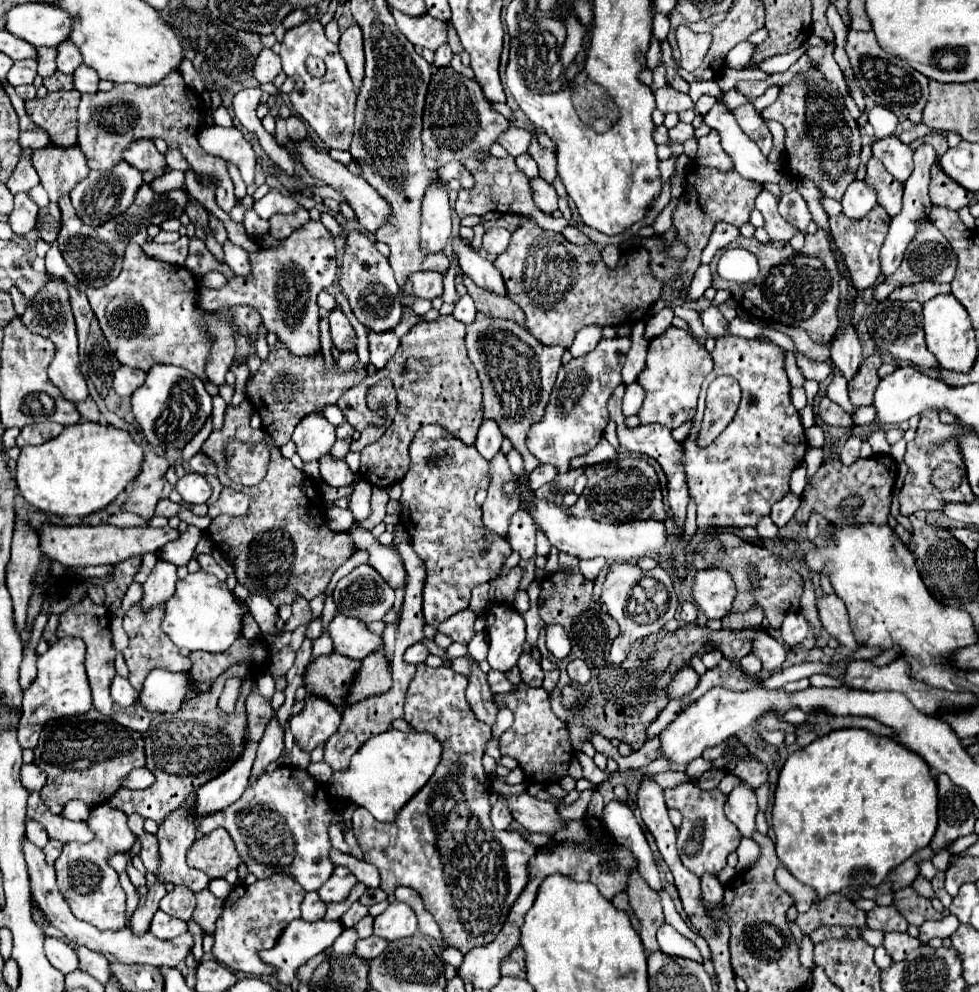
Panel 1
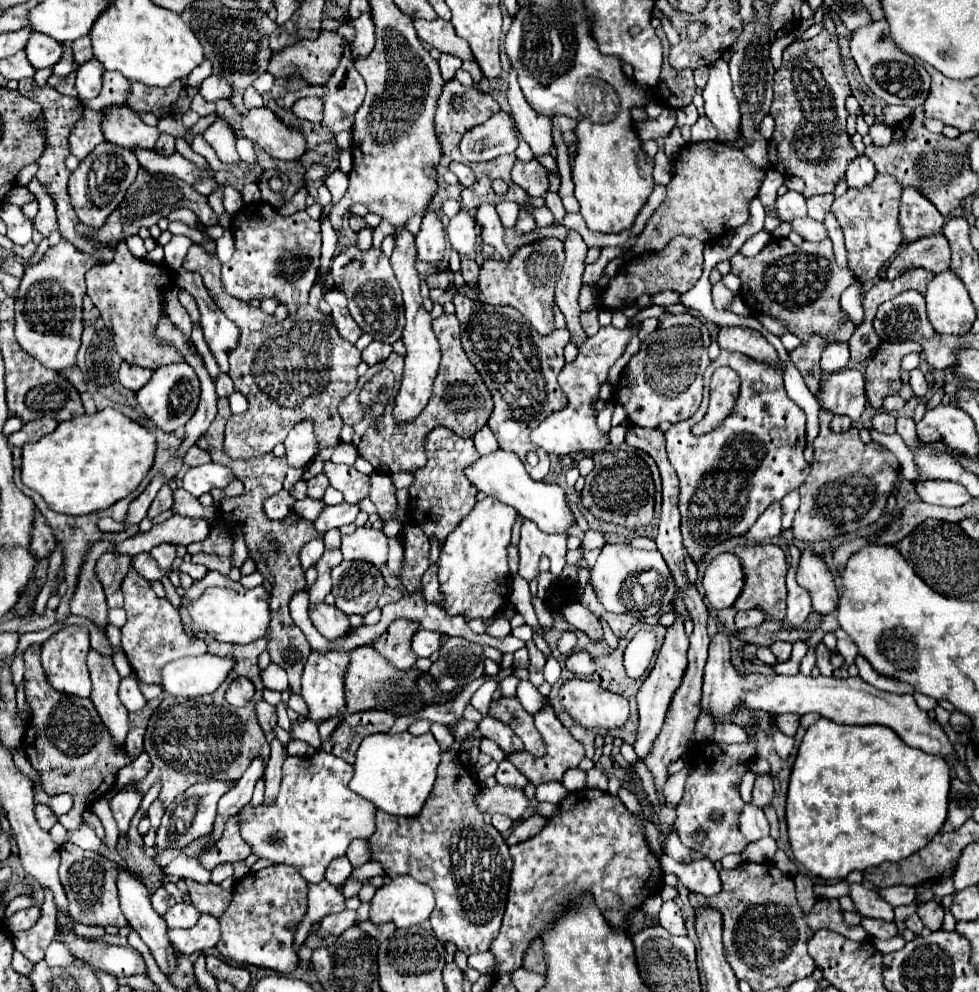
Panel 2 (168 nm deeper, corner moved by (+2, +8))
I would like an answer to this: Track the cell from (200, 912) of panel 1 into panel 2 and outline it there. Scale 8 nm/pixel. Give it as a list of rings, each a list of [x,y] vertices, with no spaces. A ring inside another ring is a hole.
[[[186,879],[186,885],[188,885],[190,897],[192,897],[192,905],[200,913],[220,917],[224,913],[224,909],[230,905],[232,891],[226,891],[220,885],[214,885],[214,883],[200,885],[200,883],[192,881],[192,879]]]

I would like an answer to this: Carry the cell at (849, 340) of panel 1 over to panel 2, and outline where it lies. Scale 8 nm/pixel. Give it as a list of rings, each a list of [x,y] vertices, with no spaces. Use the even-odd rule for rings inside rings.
[[[840,369],[826,379],[818,397],[824,409],[832,411],[834,415],[848,415],[852,421],[858,421],[866,405],[864,377],[858,369]]]

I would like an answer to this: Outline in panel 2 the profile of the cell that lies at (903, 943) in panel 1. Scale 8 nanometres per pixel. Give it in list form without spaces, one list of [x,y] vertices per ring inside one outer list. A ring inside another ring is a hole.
[[[862,919],[862,927],[868,935],[876,939],[892,939],[898,935],[898,927],[894,923],[886,923],[882,919]]]

